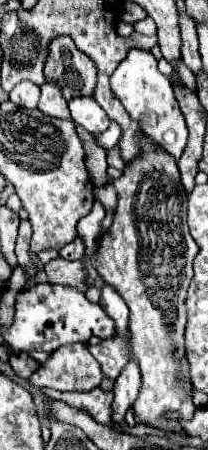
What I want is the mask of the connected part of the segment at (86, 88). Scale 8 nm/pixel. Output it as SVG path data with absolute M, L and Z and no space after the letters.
M58 36L50 42L44 78L46 82L56 84L66 100L92 96L96 84L96 64L76 48L70 36Z

